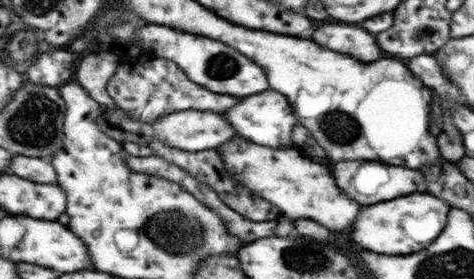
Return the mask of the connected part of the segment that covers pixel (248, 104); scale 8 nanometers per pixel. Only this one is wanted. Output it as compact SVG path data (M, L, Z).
M268 89L264 93L251 95L250 97L241 97L239 102L225 110L227 121L234 126L237 134L251 142L261 146L269 146L271 148L288 148L294 144L294 128L299 125L298 117L293 112L294 105L289 101L286 95Z

